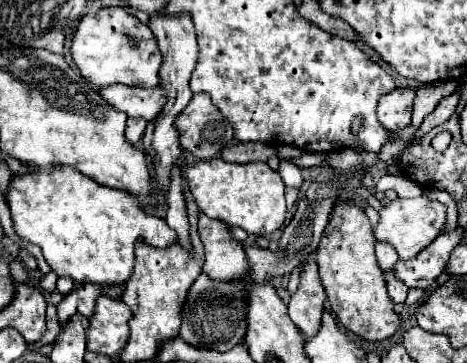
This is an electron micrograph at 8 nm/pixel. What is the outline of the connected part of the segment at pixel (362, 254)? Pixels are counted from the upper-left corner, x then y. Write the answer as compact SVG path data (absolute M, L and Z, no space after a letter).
M338 202L332 212L330 224L324 230L320 246L316 250L316 264L320 268L320 278L322 278L324 290L328 294L332 314L338 318L338 322L346 330L354 332L356 336L360 336L368 342L382 342L382 340L392 338L400 330L400 316L394 312L394 302L390 302L390 296L386 292L384 274L374 256L374 242L376 242L376 238L370 230L370 222L368 222L364 210L356 202Z

